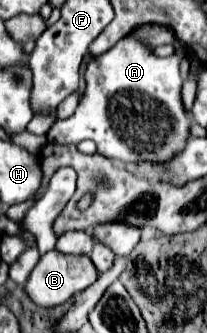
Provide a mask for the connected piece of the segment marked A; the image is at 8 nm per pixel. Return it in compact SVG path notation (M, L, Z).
M133 33L125 39L117 41L107 53L95 57L85 71L87 91L83 99L79 101L77 111L59 123L57 127L49 131L47 141L55 141L59 145L77 145L83 139L91 139L97 145L97 151L105 157L119 159L125 163L169 163L181 147L185 147L185 139L191 135L191 113L185 109L181 99L181 85L183 77L179 71L179 55L171 57L157 57L149 47L143 43L137 43L133 39Z

